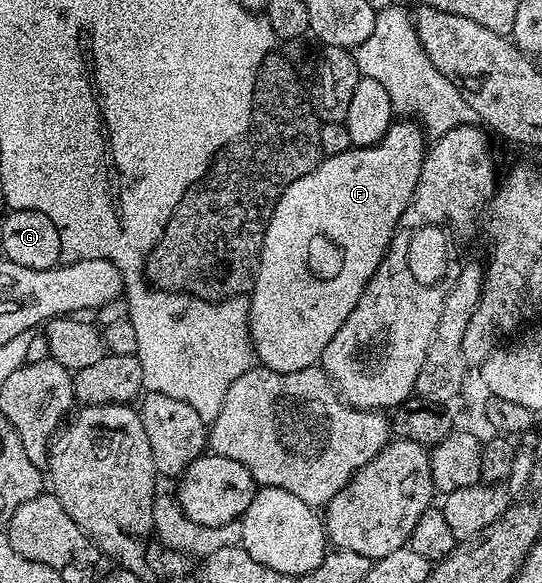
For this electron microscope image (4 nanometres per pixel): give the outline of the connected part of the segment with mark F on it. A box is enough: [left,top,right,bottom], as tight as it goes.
[248,119,428,373]

